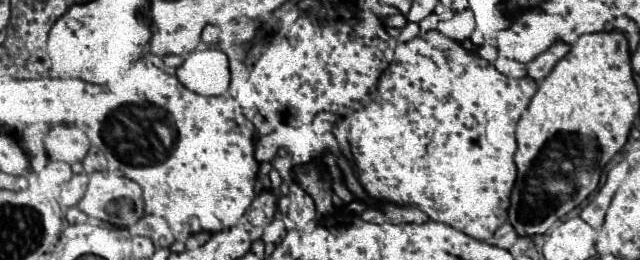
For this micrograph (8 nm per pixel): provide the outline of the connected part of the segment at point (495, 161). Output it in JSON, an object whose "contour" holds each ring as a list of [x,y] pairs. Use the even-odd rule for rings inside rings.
{"contour":[[[428,32],[428,34],[420,34],[416,38],[412,38],[410,42],[398,44],[396,46],[396,58],[394,62],[386,68],[386,72],[382,74],[370,102],[358,110],[354,114],[354,122],[350,128],[350,144],[352,144],[352,154],[360,172],[360,182],[364,186],[364,190],[378,202],[392,202],[392,204],[412,204],[418,206],[428,218],[448,224],[476,240],[490,240],[494,230],[498,226],[502,226],[508,220],[508,206],[510,206],[510,190],[514,186],[516,180],[516,164],[514,164],[514,146],[516,146],[516,138],[514,138],[514,128],[516,122],[520,118],[520,114],[526,110],[530,98],[534,96],[538,84],[532,78],[508,78],[504,74],[500,74],[492,62],[480,58],[478,54],[470,54],[466,52],[458,42],[446,38],[440,32]]]}

